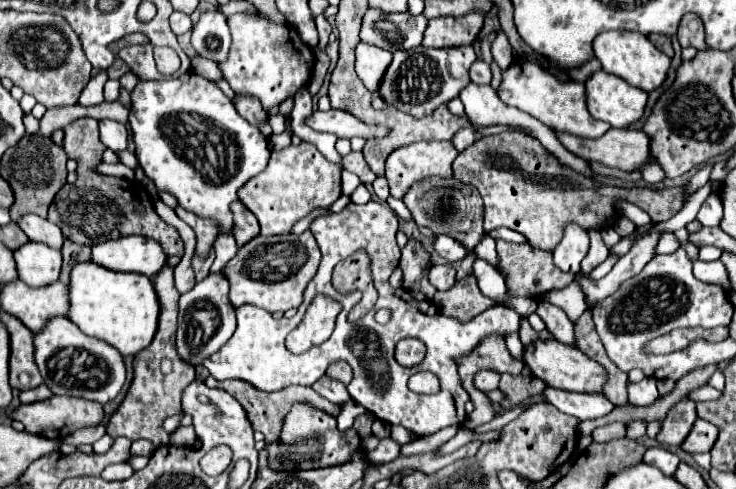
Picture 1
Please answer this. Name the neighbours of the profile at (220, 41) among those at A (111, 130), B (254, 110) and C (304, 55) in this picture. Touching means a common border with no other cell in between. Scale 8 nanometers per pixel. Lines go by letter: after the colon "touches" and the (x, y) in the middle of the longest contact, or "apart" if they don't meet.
A: apart
B: apart
C: touches (230, 41)

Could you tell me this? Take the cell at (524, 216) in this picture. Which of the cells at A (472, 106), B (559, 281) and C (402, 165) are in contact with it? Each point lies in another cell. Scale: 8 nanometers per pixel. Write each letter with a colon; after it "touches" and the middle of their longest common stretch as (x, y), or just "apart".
A: touches (557, 158)
B: touches (538, 247)
C: touches (451, 165)

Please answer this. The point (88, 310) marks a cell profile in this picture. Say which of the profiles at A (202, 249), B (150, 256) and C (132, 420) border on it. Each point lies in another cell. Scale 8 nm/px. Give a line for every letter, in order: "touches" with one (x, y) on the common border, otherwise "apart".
A: apart
B: touches (120, 271)
C: touches (158, 319)

